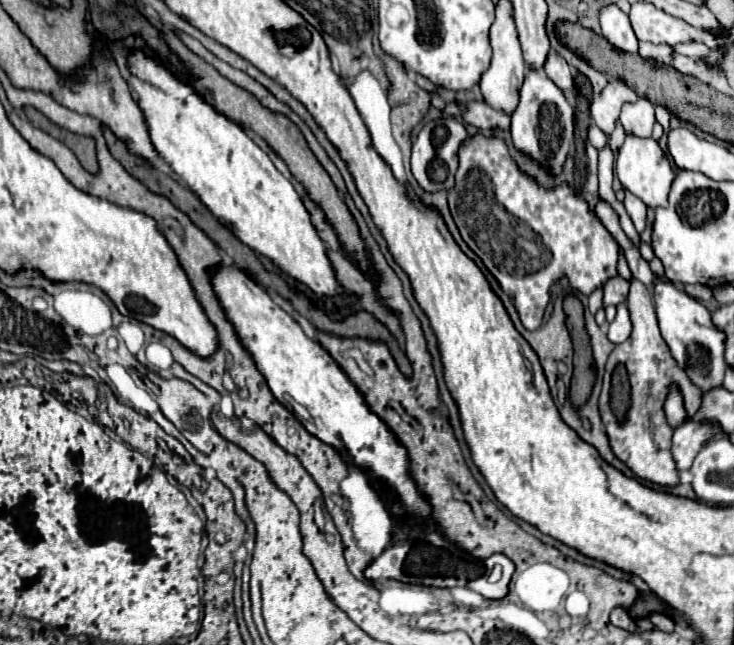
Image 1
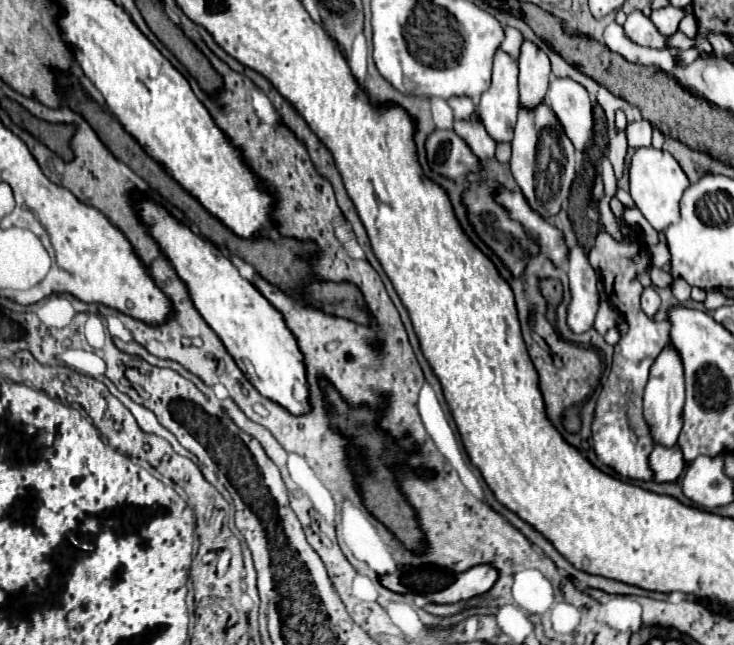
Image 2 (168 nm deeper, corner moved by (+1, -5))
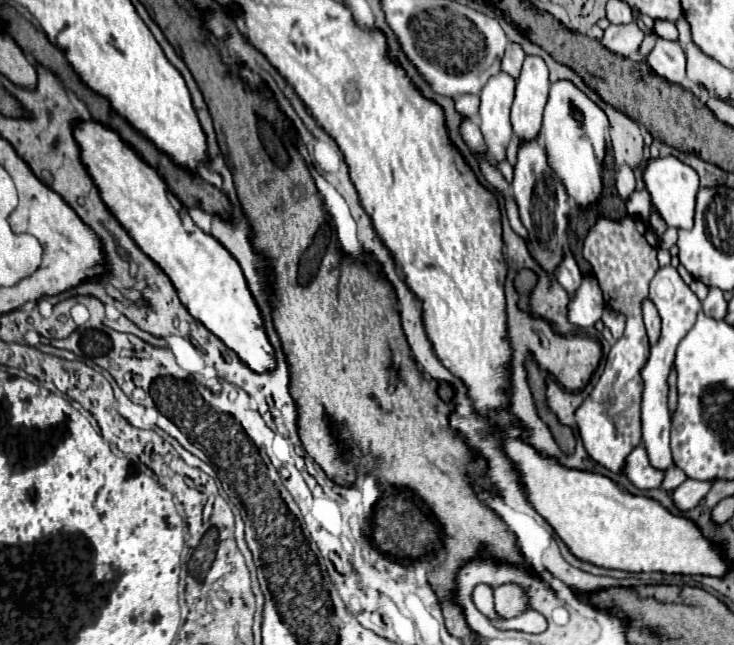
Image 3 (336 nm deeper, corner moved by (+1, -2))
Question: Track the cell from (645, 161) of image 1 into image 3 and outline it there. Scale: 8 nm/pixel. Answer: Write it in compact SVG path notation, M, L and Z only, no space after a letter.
M674 156L666 158L648 158L644 172L642 172L644 186L650 194L650 212L658 214L668 226L674 228L690 228L694 220L694 202L698 192L698 174L688 166L682 164Z

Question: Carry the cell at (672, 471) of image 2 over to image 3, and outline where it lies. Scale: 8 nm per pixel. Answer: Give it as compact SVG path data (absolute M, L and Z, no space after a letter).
M638 446L632 450L632 454L626 460L626 468L624 474L630 478L630 482L640 488L640 490L650 490L650 488L658 488L664 480L666 470L658 470L654 466L650 466L648 454L644 446Z

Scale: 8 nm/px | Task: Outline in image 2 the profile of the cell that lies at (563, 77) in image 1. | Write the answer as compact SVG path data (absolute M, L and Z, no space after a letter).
M550 77L546 105L554 111L566 137L574 143L576 151L586 151L592 141L594 115L588 91L572 79Z

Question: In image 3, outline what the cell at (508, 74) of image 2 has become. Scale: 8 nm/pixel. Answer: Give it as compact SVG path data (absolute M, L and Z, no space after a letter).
M498 72L488 80L480 94L480 130L496 160L504 160L506 146L512 138L510 106L514 98L514 84L516 80L510 74Z

